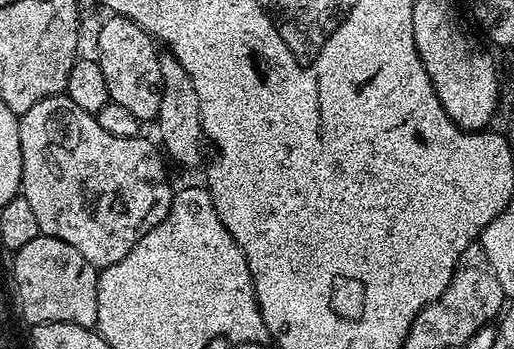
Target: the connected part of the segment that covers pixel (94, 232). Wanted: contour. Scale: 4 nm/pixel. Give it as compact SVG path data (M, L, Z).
M64 93L50 94L49 97L31 104L31 108L27 108L27 112L20 115L19 140L21 141L21 155L23 156L20 193L31 203L41 234L47 238L63 240L63 244L71 244L71 248L75 248L75 252L79 252L79 256L83 256L83 260L87 260L95 267L104 268L111 264L119 264L119 260L123 260L123 256L127 256L127 252L131 252L135 248L137 241L151 228L155 228L161 223L173 209L175 190L174 187L169 187L169 178L165 175L166 159L163 157L162 151L156 145L153 147L145 139L145 136L135 138L111 136L111 132L106 132L101 127L97 117L83 112L83 108L79 108L79 104L75 104L75 100L71 100Z

